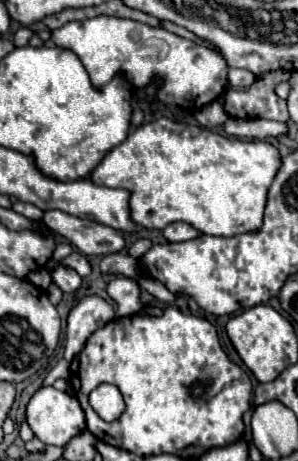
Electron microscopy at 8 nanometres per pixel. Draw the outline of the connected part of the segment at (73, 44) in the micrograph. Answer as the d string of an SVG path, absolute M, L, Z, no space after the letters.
M96 16L82 22L68 22L52 32L52 40L58 48L72 50L80 58L90 74L92 86L98 90L114 76L124 76L134 88L158 82L158 98L164 104L198 110L214 102L228 86L228 66L218 52L184 40L164 28L152 28L134 20Z

